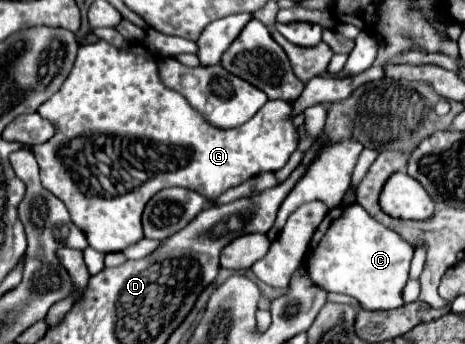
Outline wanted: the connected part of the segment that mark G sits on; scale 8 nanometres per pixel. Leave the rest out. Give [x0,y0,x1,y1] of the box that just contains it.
[32,40,300,254]

